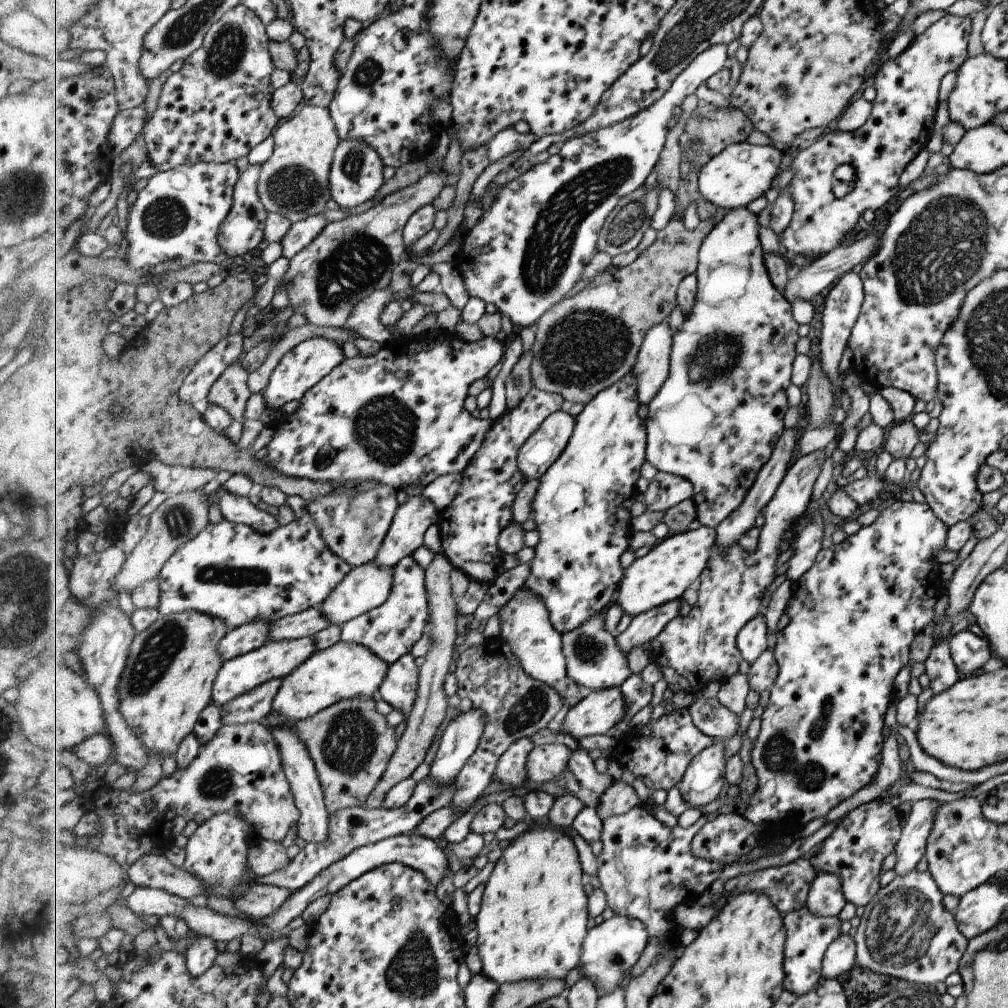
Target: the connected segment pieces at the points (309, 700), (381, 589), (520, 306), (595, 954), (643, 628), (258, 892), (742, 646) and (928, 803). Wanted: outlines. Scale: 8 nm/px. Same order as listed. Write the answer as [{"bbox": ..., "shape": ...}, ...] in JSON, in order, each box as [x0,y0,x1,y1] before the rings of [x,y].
[{"bbox":[272,640,390,722],"shape":[[[340,640],[330,648],[317,651],[282,680],[272,703],[272,712],[287,721],[297,722],[316,716],[344,699],[377,699],[390,667],[387,661],[377,657],[364,645]]]},{"bbox":[320,562,394,628],"shape":[[[373,562],[353,567],[344,582],[324,601],[320,607],[324,618],[336,627],[342,628],[352,619],[357,619],[374,609],[381,607],[391,595],[391,588],[394,578],[394,569],[379,568]]]},{"bbox":[457,44,728,330],"shape":[[[719,44],[709,48],[673,82],[672,88],[657,103],[632,119],[626,119],[608,128],[592,131],[587,135],[567,141],[557,155],[537,164],[530,172],[523,174],[501,191],[493,209],[485,214],[480,224],[465,237],[465,248],[457,269],[470,297],[493,304],[501,315],[507,317],[515,330],[539,324],[542,317],[553,306],[560,304],[567,294],[583,279],[585,270],[600,252],[601,230],[609,214],[617,207],[619,200],[645,185],[653,168],[657,167],[660,155],[668,142],[669,122],[675,108],[697,92],[715,74],[728,64],[726,46]]]},{"bbox":[578,914,649,995],"shape":[[[615,914],[588,931],[578,965],[579,980],[589,980],[607,995],[616,992],[617,986],[625,980],[625,974],[630,968],[637,964],[649,942],[647,926],[643,921]]]},{"bbox":[616,601,679,656],"shape":[[[679,601],[637,616],[623,633],[617,634],[616,640],[624,656],[629,656],[637,646],[653,641],[679,615]]]},{"bbox":[233,884,294,920],"shape":[[[256,884],[243,897],[233,903],[240,912],[247,914],[249,918],[253,918],[253,920],[265,919],[280,911],[293,894],[294,892],[290,889],[278,885]]]},{"bbox":[738,613,769,665],"shape":[[[763,613],[751,620],[740,632],[738,648],[742,658],[750,665],[753,665],[769,649],[767,634],[768,629]]]},{"bbox":[892,800,941,876],"shape":[[[917,800],[912,802],[909,818],[900,828],[893,854],[895,865],[892,870],[896,876],[904,876],[915,869],[924,856],[924,847],[928,838],[932,819],[941,804],[934,800]]]}]

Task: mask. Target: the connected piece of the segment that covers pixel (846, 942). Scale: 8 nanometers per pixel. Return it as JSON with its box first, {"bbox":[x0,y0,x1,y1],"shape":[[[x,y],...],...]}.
{"bbox":[821,934,855,979],"shape":[[[841,934],[829,944],[821,968],[821,976],[825,979],[837,979],[845,972],[851,971],[855,962],[854,941],[847,934]]]}

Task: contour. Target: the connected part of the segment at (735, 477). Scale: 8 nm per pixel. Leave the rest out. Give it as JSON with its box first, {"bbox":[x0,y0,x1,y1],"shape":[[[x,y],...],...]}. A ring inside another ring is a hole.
{"bbox":[647,207,799,529],"shape":[[[746,207],[729,210],[723,220],[705,238],[698,267],[698,294],[695,305],[686,314],[682,326],[674,335],[670,355],[670,378],[649,404],[647,458],[658,471],[684,477],[695,486],[693,498],[701,526],[717,529],[745,502],[758,473],[770,462],[785,432],[787,390],[792,384],[796,363],[799,324],[794,320],[792,304],[776,288],[765,265],[759,240],[757,214]],[[709,337],[714,341],[733,341],[740,350],[740,358],[732,374],[722,380],[693,384],[689,378],[689,362],[699,351],[699,342]]]}

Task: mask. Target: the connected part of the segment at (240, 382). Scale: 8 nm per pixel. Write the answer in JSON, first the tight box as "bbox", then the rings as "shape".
{"bbox":[206,362,252,422],"shape":[[[240,362],[229,366],[213,386],[206,403],[217,404],[225,408],[233,419],[244,422],[247,404],[252,396],[247,380],[249,372]]]}

